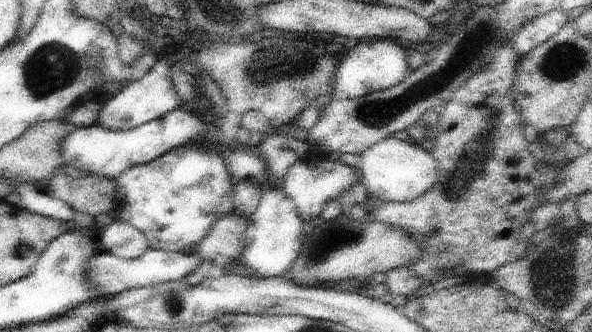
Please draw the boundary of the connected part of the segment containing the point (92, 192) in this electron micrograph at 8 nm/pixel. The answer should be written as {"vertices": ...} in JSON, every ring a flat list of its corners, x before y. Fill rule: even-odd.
{"vertices":[[58,171,47,184,54,195,73,210,87,213,93,218,113,210,114,199,118,195,116,180,99,175,70,177,64,171]]}

